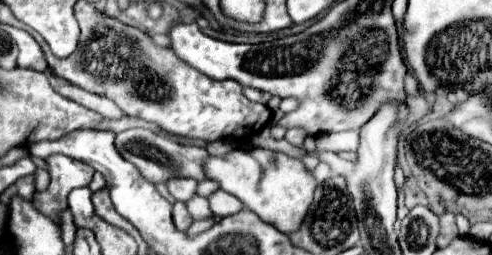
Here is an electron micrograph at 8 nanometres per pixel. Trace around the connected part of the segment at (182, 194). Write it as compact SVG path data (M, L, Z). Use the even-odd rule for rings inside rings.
M173 178L167 182L167 186L171 196L181 202L187 202L197 194L197 182L193 182L191 178Z

